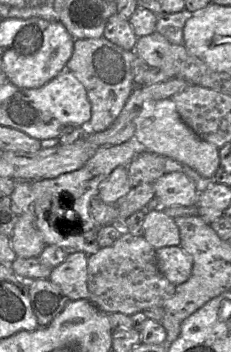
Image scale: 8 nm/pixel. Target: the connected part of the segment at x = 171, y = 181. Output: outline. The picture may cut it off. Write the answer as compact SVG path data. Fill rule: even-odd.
M181 172L161 176L155 183L154 192L154 198L163 208L196 205L199 195L194 182Z

